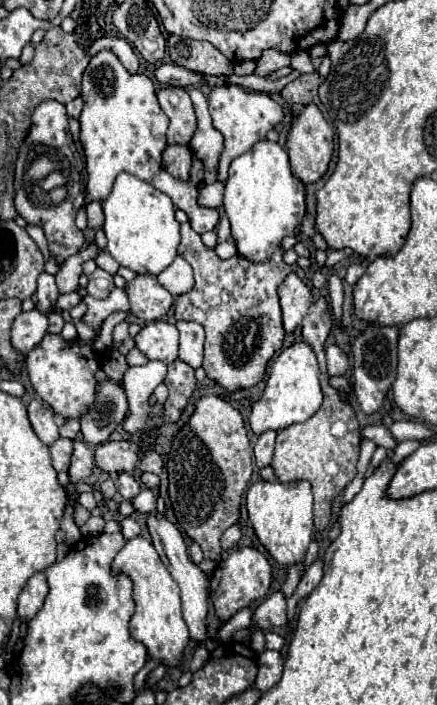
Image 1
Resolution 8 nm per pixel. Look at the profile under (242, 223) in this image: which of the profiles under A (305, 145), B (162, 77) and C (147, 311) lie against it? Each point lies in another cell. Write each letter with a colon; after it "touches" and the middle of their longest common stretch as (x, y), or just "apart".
A: touches (291, 169)
B: apart
C: apart

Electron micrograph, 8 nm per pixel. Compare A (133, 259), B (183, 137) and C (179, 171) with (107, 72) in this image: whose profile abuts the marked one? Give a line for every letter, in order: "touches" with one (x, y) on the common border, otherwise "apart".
A: touches (129, 174)
B: touches (166, 115)
C: touches (161, 155)

